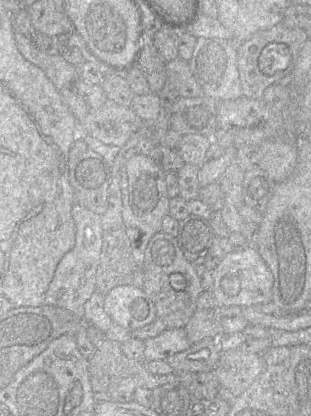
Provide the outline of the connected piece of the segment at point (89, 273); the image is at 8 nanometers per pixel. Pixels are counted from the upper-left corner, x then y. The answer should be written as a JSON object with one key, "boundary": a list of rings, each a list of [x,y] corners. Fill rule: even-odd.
{"boundary":[[[79,204],[71,209],[75,223],[75,244],[58,262],[53,278],[44,296],[44,304],[53,305],[84,318],[84,306],[95,290],[95,271],[102,249],[101,215]]]}

